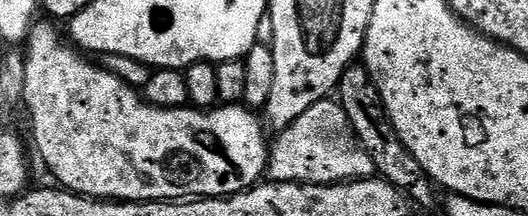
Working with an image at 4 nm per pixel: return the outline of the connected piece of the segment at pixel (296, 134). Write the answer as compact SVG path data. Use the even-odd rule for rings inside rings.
M324 98L303 112L277 134L278 139L271 144L269 150L267 176L278 182L309 182L311 185L334 185L342 181L360 180L376 173L373 160L356 140L352 125L346 111L337 100Z

